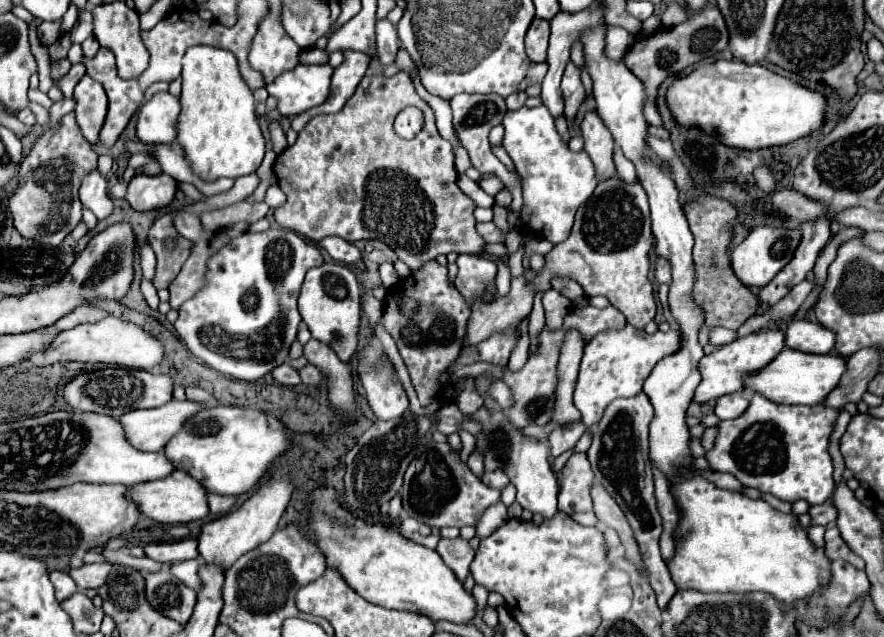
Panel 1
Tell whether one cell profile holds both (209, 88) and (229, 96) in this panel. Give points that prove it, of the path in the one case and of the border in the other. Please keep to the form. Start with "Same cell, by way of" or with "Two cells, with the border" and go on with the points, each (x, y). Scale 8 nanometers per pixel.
Same cell, by way of (222, 85)

